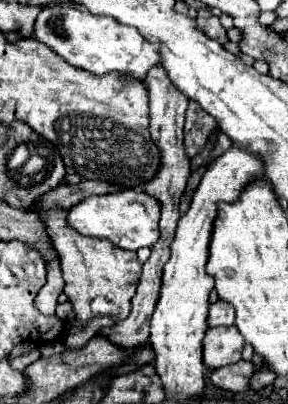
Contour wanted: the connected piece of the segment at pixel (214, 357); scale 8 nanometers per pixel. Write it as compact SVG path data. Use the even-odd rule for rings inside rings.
M216 326L216 328L208 328L202 348L204 348L204 364L210 370L214 370L238 362L244 348L244 340L238 328Z

